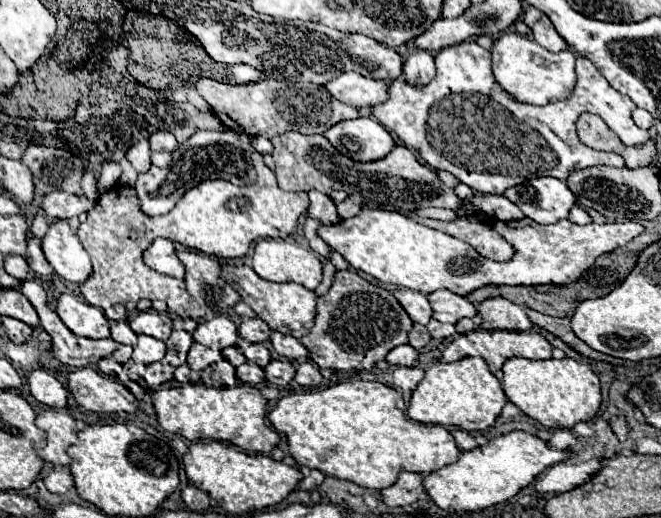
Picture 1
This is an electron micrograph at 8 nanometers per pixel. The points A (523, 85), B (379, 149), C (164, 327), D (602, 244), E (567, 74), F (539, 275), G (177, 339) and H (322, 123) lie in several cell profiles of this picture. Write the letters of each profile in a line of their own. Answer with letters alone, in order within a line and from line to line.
A E
B
C
D F
G
H

